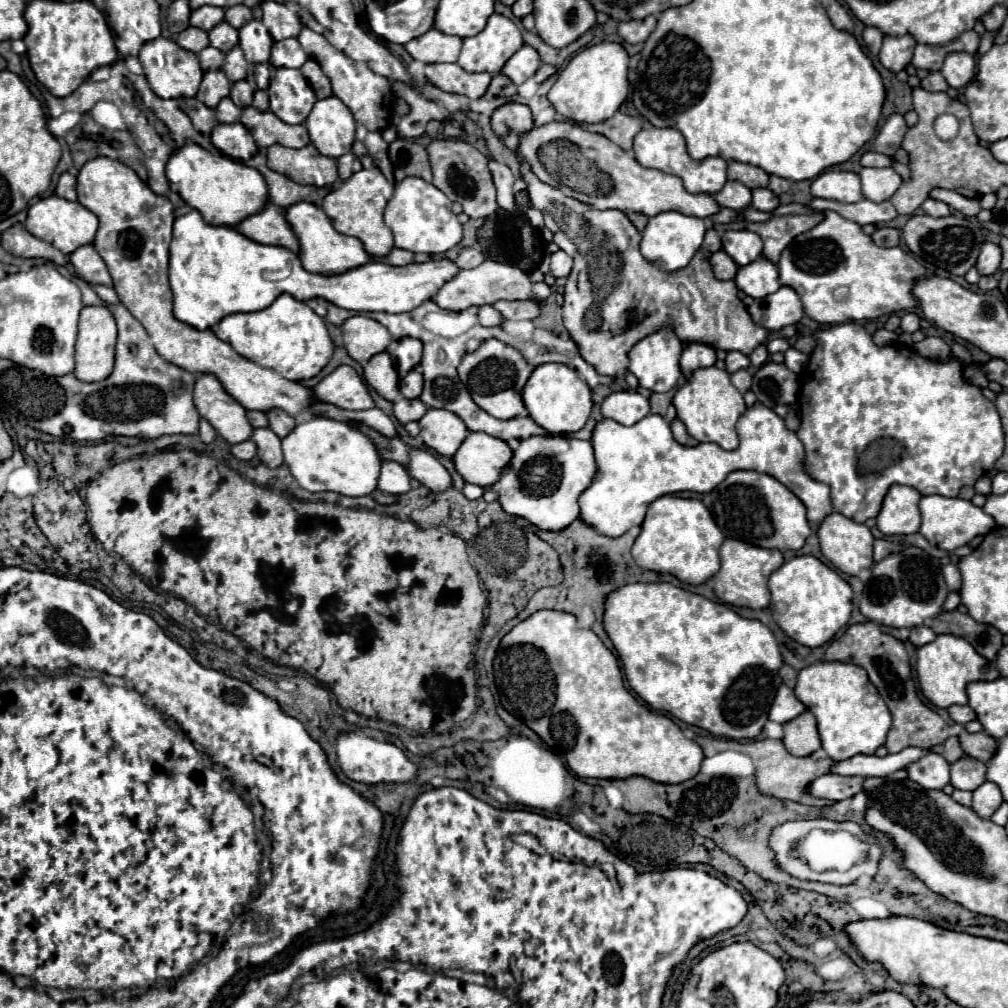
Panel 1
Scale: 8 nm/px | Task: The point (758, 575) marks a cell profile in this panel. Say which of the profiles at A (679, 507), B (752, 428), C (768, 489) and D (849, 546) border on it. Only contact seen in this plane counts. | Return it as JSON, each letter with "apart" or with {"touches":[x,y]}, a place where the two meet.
{"A":{"touches":[719,561]},"B":"apart","C":{"touches":[754,544]},"D":"apart"}

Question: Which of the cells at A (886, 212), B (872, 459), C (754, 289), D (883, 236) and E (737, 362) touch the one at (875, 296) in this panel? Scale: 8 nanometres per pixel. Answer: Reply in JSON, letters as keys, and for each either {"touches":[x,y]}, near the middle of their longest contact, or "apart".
{"A":{"touches":[843,217]},"B":{"touches":[847,321]},"C":{"touches":[778,273]},"D":{"touches":[882,246]},"E":"apart"}

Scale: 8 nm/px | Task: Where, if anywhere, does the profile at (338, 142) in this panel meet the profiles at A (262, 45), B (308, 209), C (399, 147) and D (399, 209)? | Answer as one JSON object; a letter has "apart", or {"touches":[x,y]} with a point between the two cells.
{"A":"apart","B":"apart","C":"apart","D":"apart"}

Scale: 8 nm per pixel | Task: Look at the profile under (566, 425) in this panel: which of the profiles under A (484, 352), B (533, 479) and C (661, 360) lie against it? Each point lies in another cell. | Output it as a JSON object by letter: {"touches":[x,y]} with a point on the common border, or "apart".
{"A":{"touches":[522,390]},"B":{"touches":[556,434]},"C":"apart"}

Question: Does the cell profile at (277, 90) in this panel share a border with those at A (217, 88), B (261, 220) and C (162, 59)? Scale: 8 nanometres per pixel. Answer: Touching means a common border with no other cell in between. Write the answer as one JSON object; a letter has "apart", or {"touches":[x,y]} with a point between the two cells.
{"A":"apart","B":"apart","C":"apart"}

